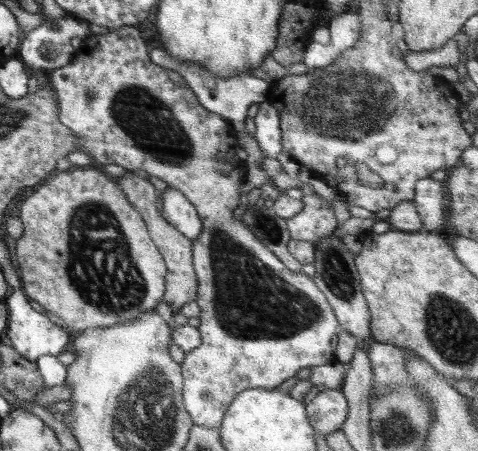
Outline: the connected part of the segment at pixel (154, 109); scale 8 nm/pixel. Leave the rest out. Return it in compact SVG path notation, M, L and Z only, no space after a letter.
M123 26L118 29L110 29L110 31L104 35L89 34L89 36L82 39L81 48L76 50L76 56L72 62L63 68L56 68L48 72L48 80L56 87L56 93L59 97L59 117L65 126L71 127L71 129L79 135L79 141L81 142L80 150L90 154L97 164L117 164L117 166L123 166L123 168L128 171L161 178L169 187L176 188L187 200L191 201L191 204L193 204L198 215L201 217L202 233L192 241L192 263L198 280L197 296L194 300L200 306L200 324L198 329L202 336L202 341L195 350L192 350L189 354L185 354L184 361L181 363L183 377L182 398L184 408L194 425L205 426L205 428L219 428L231 402L244 390L249 390L250 388L273 390L274 388L279 388L288 378L297 375L297 372L299 372L301 368L312 368L334 362L335 354L331 347L331 338L333 338L335 334L338 334L342 328L334 315L334 310L326 301L325 295L314 283L314 280L304 272L293 272L289 270L273 252L265 248L265 246L255 238L253 232L245 226L241 218L236 218L233 215L233 210L241 203L240 191L247 173L245 160L240 159L235 154L239 144L233 128L220 114L215 114L207 110L204 106L201 106L195 93L189 87L181 87L174 84L173 81L167 77L164 67L155 65L149 61L150 52L145 43L146 40L141 37L137 28L138 26Z

